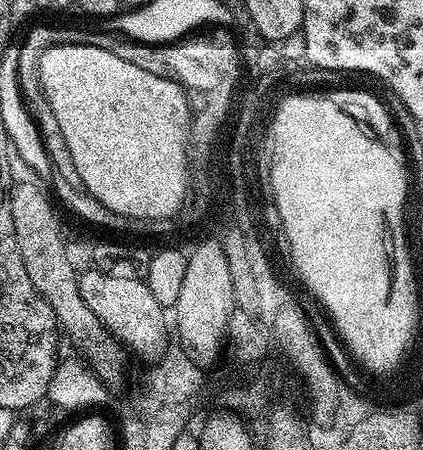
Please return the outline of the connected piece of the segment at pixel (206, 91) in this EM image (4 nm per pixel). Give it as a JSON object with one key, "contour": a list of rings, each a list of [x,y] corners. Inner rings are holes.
{"contour":[[[41,23],[26,33],[25,40],[20,40],[18,85],[21,95],[29,95],[29,99],[33,99],[33,112],[30,113],[30,117],[37,115],[36,119],[41,119],[41,124],[37,127],[42,143],[43,145],[49,143],[48,149],[46,149],[47,154],[53,151],[53,154],[49,156],[50,161],[57,159],[57,165],[53,170],[61,167],[61,159],[65,159],[67,141],[61,143],[63,129],[59,129],[59,117],[53,119],[55,115],[45,115],[45,107],[41,107],[43,85],[39,77],[39,61],[47,49],[76,43],[107,49],[111,53],[115,53],[115,57],[123,57],[123,61],[131,61],[131,65],[146,67],[159,77],[173,79],[176,83],[180,83],[189,96],[189,103],[197,103],[197,127],[191,128],[193,135],[197,135],[197,151],[201,151],[201,155],[205,155],[205,151],[209,151],[209,139],[213,139],[213,131],[217,131],[217,126],[224,124],[225,103],[229,103],[229,87],[233,87],[233,75],[237,75],[237,55],[232,55],[237,44],[236,40],[234,38],[225,39],[219,48],[219,35],[215,32],[218,30],[213,29],[210,30],[213,31],[210,35],[197,33],[192,37],[185,37],[168,45],[148,47],[134,39],[126,38],[121,33],[109,31],[88,31],[85,27],[48,27],[47,24]]]}

